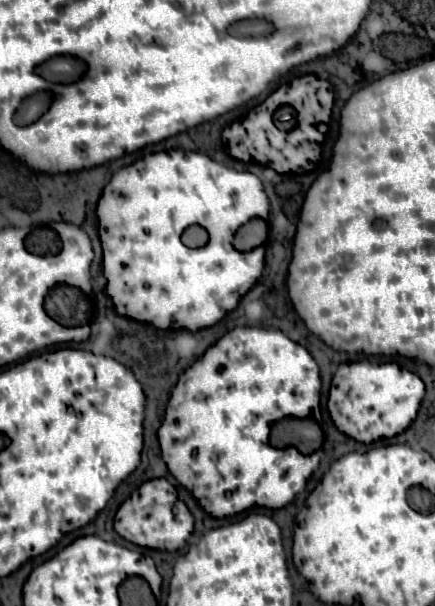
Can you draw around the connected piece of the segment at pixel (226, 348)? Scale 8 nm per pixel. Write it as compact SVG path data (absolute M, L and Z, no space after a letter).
M235 328L179 376L157 432L161 456L175 480L185 486L199 506L213 518L235 516L251 506L265 506L271 510L285 508L295 494L305 488L313 470L317 470L319 454L303 456L295 448L271 448L269 428L275 420L285 416L307 418L311 410L312 417L322 426L321 388L319 368L311 354L283 332Z

